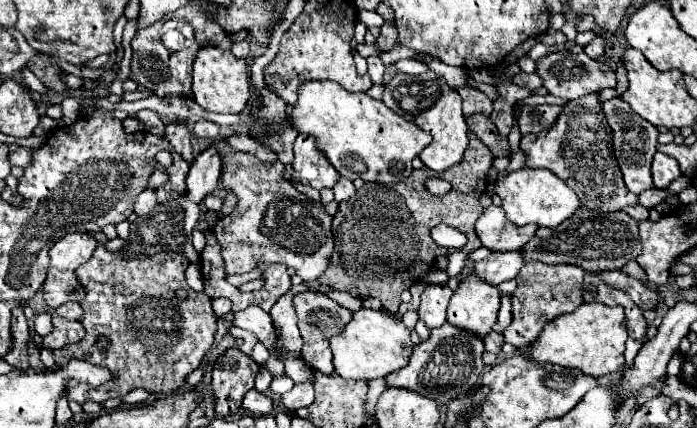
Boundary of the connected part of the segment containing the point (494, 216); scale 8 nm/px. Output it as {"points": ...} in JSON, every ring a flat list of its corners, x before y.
{"points":[[495,204,485,208,475,224,475,232,477,232,479,240,491,252,519,250,525,242,529,242,533,238,535,230,537,230,535,224,527,224,521,228,513,226,505,218,505,210]]}

